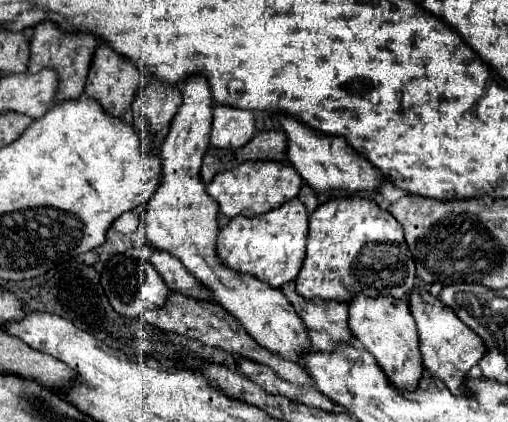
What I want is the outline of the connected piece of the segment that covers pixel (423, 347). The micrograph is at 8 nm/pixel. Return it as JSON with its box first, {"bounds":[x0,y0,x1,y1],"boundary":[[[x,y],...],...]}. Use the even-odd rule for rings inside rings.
{"bounds":[409,290,487,396],"boundary":[[[415,290],[415,292],[411,292],[409,306],[411,306],[413,318],[417,322],[417,330],[419,330],[419,350],[423,352],[425,370],[433,378],[443,380],[453,394],[469,396],[469,392],[465,388],[465,380],[469,378],[471,368],[475,364],[479,364],[479,360],[487,352],[483,340],[457,318],[457,314],[453,312],[453,308],[441,304],[427,290]]]}

